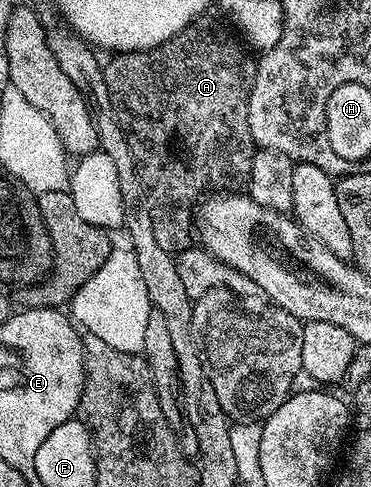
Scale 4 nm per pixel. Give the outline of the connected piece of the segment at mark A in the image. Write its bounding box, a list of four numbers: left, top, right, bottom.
[103,17,257,253]

